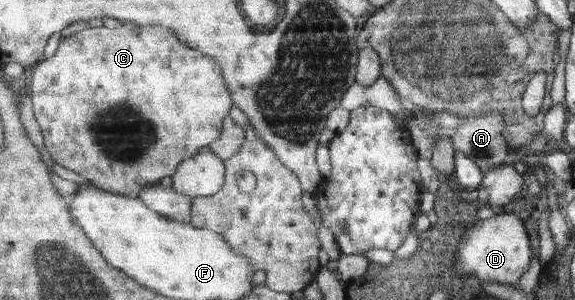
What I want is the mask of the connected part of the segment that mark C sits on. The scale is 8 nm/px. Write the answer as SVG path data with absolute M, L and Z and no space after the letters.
M135 24L131 29L127 29L127 27L109 29L102 25L86 27L71 36L62 37L54 55L55 57L43 59L33 67L29 90L33 113L45 139L45 149L57 165L72 170L85 178L88 183L93 183L102 190L114 194L137 198L143 187L155 186L164 177L173 177L183 161L195 157L203 148L209 147L222 137L224 121L229 117L231 107L235 107L219 64L208 55L203 55L200 51L183 43L178 38L177 32L162 25L140 27Z

